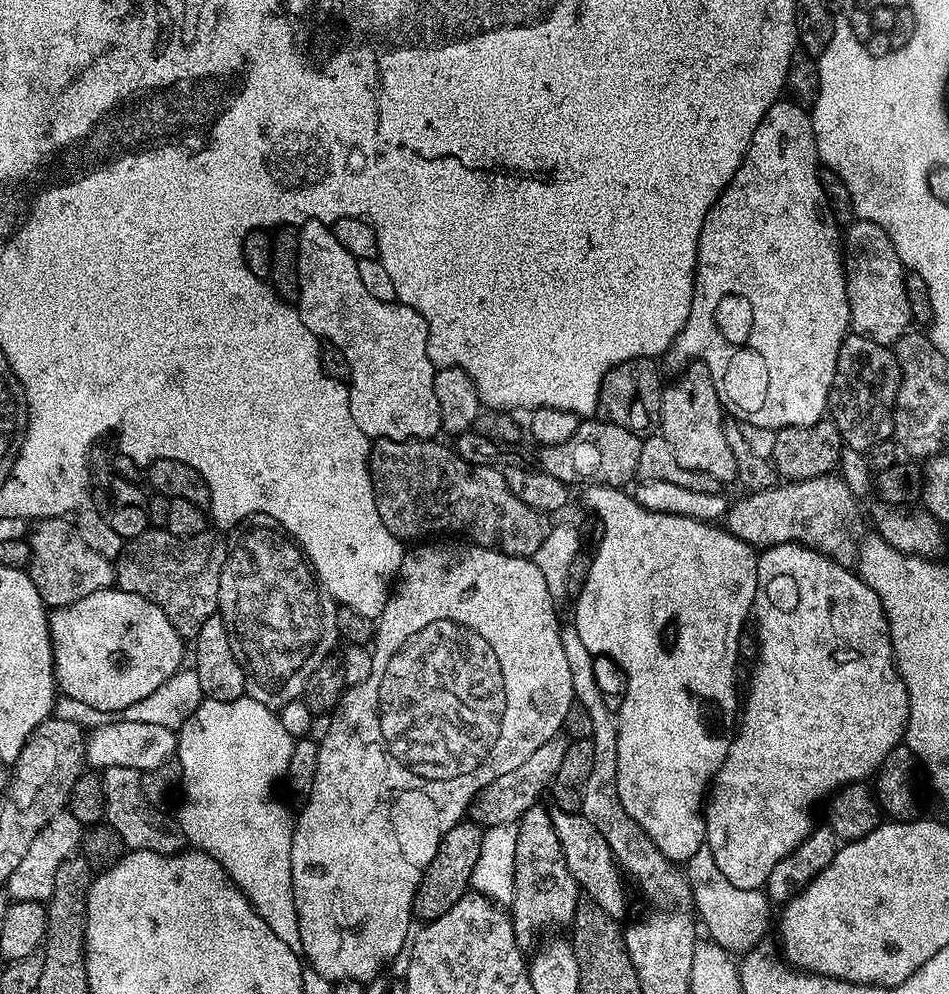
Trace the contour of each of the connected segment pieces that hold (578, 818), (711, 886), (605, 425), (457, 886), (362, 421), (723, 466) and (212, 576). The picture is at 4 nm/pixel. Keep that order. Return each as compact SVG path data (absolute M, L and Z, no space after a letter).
M556 810L552 812L552 821L558 834L558 842L562 846L562 854L566 858L566 866L579 884L581 893L586 894L587 899L593 900L598 906L602 906L608 916L620 918L628 908L628 900L624 897L625 881L606 838L602 838L600 831L580 812Z
M706 846L686 861L686 875L692 891L695 915L702 921L703 927L704 924L708 927L712 935L709 936L711 943L733 954L745 954L761 943L759 940L768 928L768 919L773 911L767 895L761 889L738 890L738 886L733 886L726 874L718 870L718 862L714 862L714 854Z
M606 418L585 419L570 438L558 446L540 448L539 471L554 474L564 484L575 485L575 480L585 480L591 486L623 489L624 484L637 479L638 454L642 454L641 437L622 426L612 424Z
M465 818L447 832L438 846L438 854L426 866L422 874L422 882L418 882L412 914L417 921L427 922L442 918L446 910L450 910L461 898L469 895L474 866L478 866L478 854L482 854L482 838L484 829L479 824Z
M306 220L298 228L298 311L306 330L310 330L321 341L338 346L346 354L350 366L350 414L358 422L358 430L366 434L369 441L378 440L431 440L441 435L438 397L434 394L436 368L428 357L428 327L410 306L396 300L382 302L374 298L362 286L356 259L350 250L338 243L331 227L317 220Z
M699 362L689 363L681 372L684 373L673 384L665 387L659 435L670 442L670 450L674 450L678 466L686 466L686 470L702 470L702 474L711 474L722 482L735 481L738 462L734 460L730 442L726 440L726 413L718 391L718 381L712 369Z
M149 527L147 532L127 541L119 558L114 561L115 587L154 602L154 606L158 606L158 610L162 610L162 614L170 618L171 624L178 630L181 637L185 640L194 640L198 630L202 628L202 623L206 622L206 618L217 615L220 606L220 575L227 557L227 543L221 537L219 540L218 537L211 536L211 531L205 530L202 534L190 538L178 538L164 531L163 528Z

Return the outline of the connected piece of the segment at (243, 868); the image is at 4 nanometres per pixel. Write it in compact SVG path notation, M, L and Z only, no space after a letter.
M246 694L234 702L203 699L178 731L179 787L182 792L184 788L184 801L180 804L175 823L193 849L210 854L210 858L220 864L221 870L248 895L252 909L260 915L262 922L266 922L266 926L270 926L270 930L274 930L290 950L300 954L304 947L298 930L290 866L294 820L291 815L272 816L272 812L280 808L279 802L272 797L272 783L283 777L293 743L294 738L282 726L279 715Z

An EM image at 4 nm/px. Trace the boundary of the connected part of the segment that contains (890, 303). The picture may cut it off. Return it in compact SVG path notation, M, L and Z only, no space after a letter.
M857 219L847 225L842 236L844 277L850 306L850 328L855 335L870 338L870 342L895 345L913 323L910 302L906 298L904 277L906 269L894 250L894 242L878 226L869 220Z

